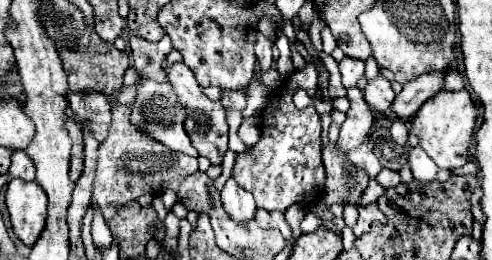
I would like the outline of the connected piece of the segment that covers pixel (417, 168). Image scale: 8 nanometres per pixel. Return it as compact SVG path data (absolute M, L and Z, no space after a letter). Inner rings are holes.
M414 146L408 150L408 156L410 156L410 168L412 168L412 174L416 180L420 182L444 182L448 176L450 176L450 170L444 170L444 168L438 168L434 164L434 160L420 148L420 146Z

